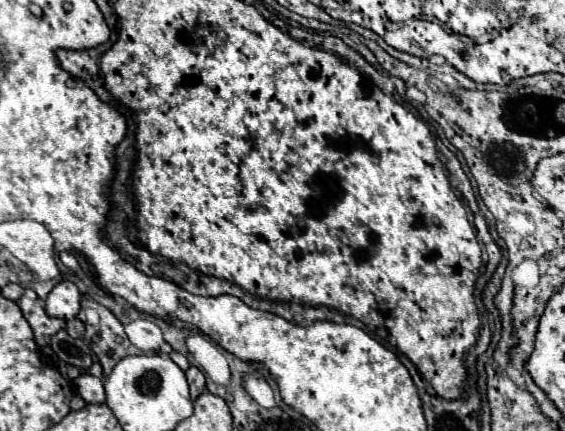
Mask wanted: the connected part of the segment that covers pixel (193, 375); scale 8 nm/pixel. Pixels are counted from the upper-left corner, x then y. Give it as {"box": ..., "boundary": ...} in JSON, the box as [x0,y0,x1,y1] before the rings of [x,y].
{"box":[185,365,205,399],"boundary":[[[193,365],[185,373],[187,373],[189,387],[191,387],[191,397],[197,399],[205,391],[205,375],[197,367],[193,367]]]}

